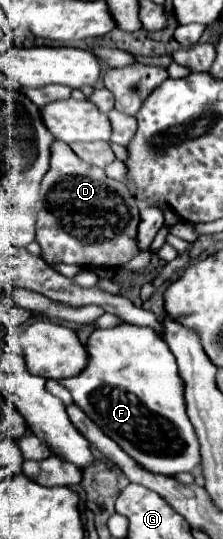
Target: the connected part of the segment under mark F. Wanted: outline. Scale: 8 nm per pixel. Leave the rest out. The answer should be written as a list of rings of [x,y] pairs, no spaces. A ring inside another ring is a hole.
[[[122,323],[118,327],[112,327],[112,329],[96,329],[88,343],[88,367],[76,375],[76,377],[70,377],[70,379],[60,379],[60,385],[64,385],[72,397],[74,397],[74,403],[110,437],[114,439],[136,463],[140,463],[144,469],[152,471],[152,473],[164,473],[164,475],[176,475],[176,473],[184,473],[184,471],[194,471],[200,467],[200,443],[198,443],[198,437],[196,437],[196,431],[188,419],[188,413],[186,413],[186,401],[184,401],[184,383],[182,383],[182,377],[178,375],[178,367],[176,367],[176,361],[174,361],[174,355],[172,351],[168,349],[166,341],[152,329],[152,327],[138,327],[138,325],[130,325],[130,323]]]

